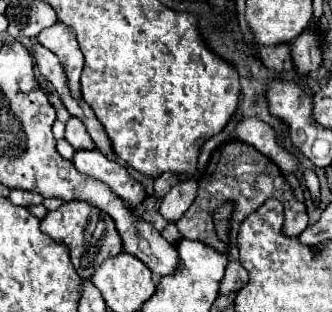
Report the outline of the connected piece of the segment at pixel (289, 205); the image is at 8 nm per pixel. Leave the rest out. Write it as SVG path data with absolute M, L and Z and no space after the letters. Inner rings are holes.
M253 150L253 164L239 164L239 162L229 162L225 158L221 158L223 162L211 164L207 166L207 170L203 172L201 180L199 180L199 190L197 196L191 204L191 208L183 214L183 218L177 222L177 228L181 232L183 238L189 240L201 240L217 250L221 250L221 254L229 254L229 266L225 266L225 276L221 280L219 286L219 294L231 294L241 290L247 284L247 270L241 266L239 256L237 256L237 230L239 224L253 212L257 210L257 206L261 206L267 198L276 198L284 206L284 224L282 233L285 236L299 236L301 230L307 228L307 212L305 206L301 202L295 200L285 176L281 174L279 166L275 166L273 162L265 160L265 156L259 150ZM253 182L253 184L251 184ZM223 202L231 202L233 204L233 214L229 218L229 240L221 240L217 238L215 232L215 208L223 206Z

